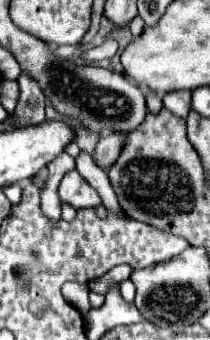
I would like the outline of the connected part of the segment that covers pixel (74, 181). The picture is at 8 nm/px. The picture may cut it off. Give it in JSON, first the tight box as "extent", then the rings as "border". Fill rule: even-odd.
{"extent":[58,169,106,219],"border":[[[74,169],[64,175],[64,179],[58,185],[58,197],[62,203],[72,205],[74,209],[86,209],[94,207],[96,215],[100,219],[106,219],[106,209],[98,197],[98,193],[80,177],[80,173]]]}

